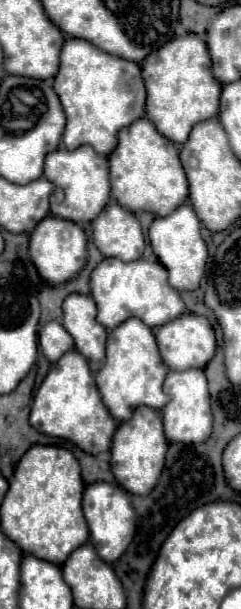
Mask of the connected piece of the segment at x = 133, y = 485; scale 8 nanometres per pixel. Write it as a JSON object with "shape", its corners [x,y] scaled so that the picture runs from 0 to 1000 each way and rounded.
{"shape":[[[581,667],[564,670],[548,690],[506,693],[490,700],[481,716],[465,719],[465,739],[456,739],[465,742],[465,752],[456,752],[465,778],[481,782],[498,798],[531,805],[539,811],[614,811],[631,808],[631,801],[647,798],[672,778],[689,739],[697,739],[697,722],[672,703],[672,680],[639,670]]]}

